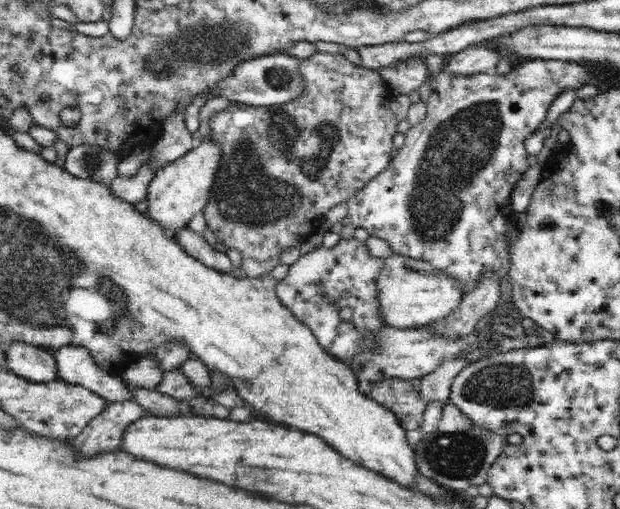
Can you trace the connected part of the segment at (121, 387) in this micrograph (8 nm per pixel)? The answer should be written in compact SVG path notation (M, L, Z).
M62 345L50 349L56 365L57 377L66 382L89 387L105 395L108 402L130 399L127 383L104 370L92 351L85 346Z

